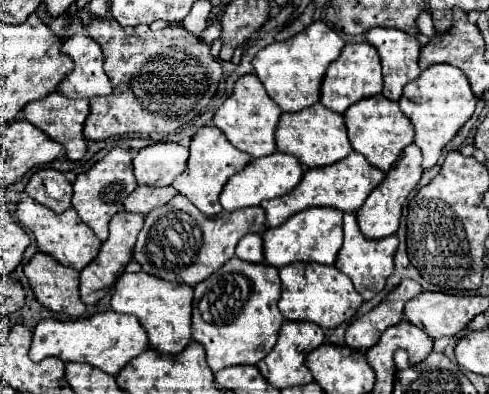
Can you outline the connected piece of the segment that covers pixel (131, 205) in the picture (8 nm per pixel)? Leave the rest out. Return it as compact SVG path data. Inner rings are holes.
M136 186L136 190L124 200L124 208L128 212L138 212L138 214L148 214L154 208L164 206L174 198L176 190L172 186L166 188L148 188L148 186Z

